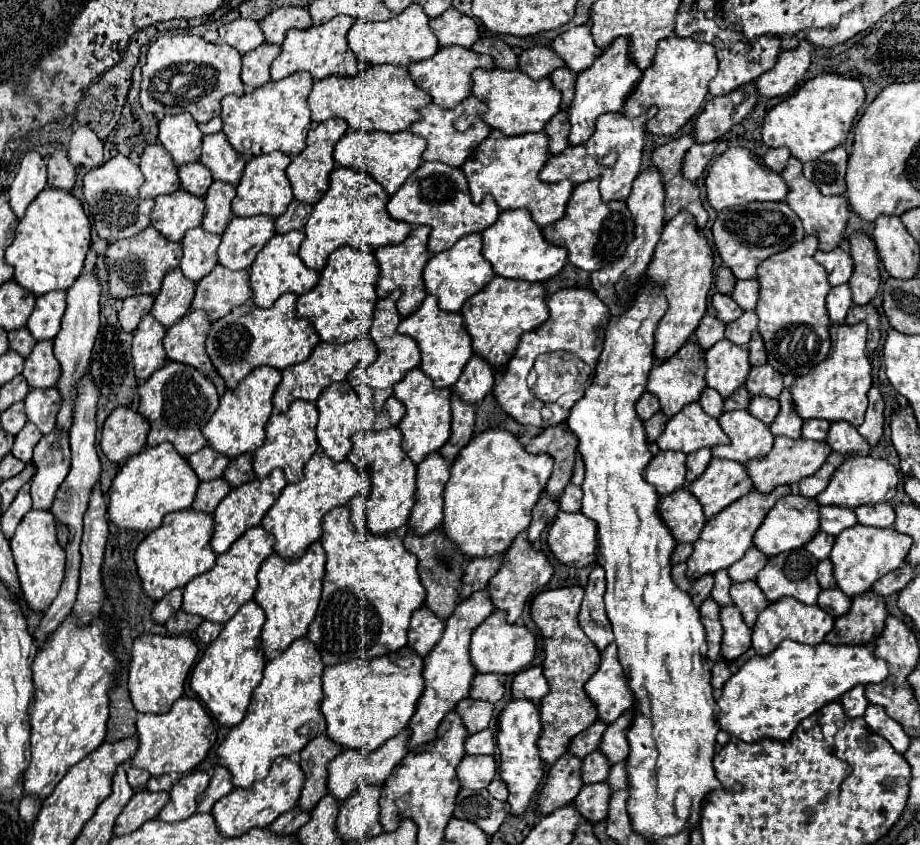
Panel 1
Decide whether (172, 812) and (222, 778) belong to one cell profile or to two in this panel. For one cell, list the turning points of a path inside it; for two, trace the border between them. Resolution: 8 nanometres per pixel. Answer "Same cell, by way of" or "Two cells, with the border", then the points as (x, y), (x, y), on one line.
Two cells, with the border (197, 812), (197, 798), (202, 793), (204, 793), (204, 791), (208, 788), (211, 778)

